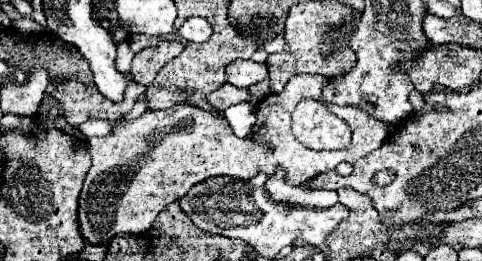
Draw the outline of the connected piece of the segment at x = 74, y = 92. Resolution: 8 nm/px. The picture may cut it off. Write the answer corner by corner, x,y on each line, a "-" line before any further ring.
67,80
67,82
49,82
45,96
53,98
59,104
61,116
67,120
67,124
77,126
87,120
105,118
105,120
121,120
127,112
131,112
135,98
143,92
143,86
129,84
129,96
123,98
123,102
111,102
95,90
95,84
83,84
79,80

